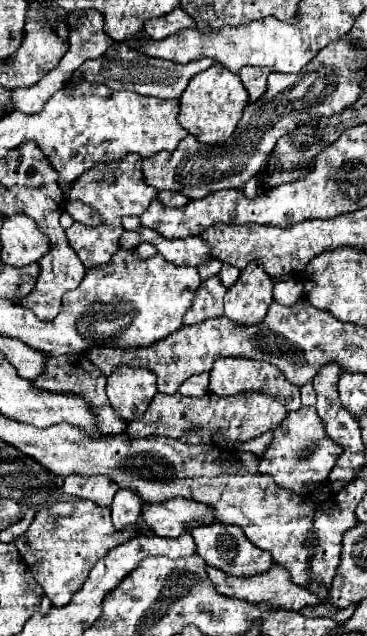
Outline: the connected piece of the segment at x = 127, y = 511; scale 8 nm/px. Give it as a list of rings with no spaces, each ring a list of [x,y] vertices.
[[[120,488],[114,496],[110,510],[112,510],[114,528],[120,532],[120,530],[134,526],[138,522],[138,516],[140,516],[140,510],[142,510],[142,498],[134,496],[134,492]]]

